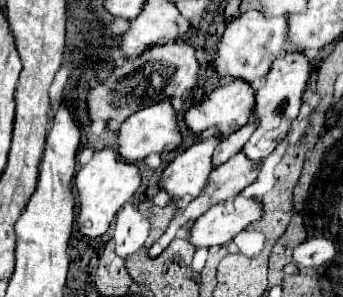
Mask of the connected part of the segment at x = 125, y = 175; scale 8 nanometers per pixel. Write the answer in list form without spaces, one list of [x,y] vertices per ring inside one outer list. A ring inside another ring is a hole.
[[[107,146],[99,152],[95,152],[93,160],[87,162],[85,166],[79,168],[79,172],[75,174],[75,192],[79,194],[79,230],[81,234],[89,236],[89,238],[99,238],[103,236],[117,210],[131,200],[131,196],[135,194],[135,190],[141,186],[141,170],[137,164],[125,162],[121,160],[121,156],[117,154],[117,148]]]

